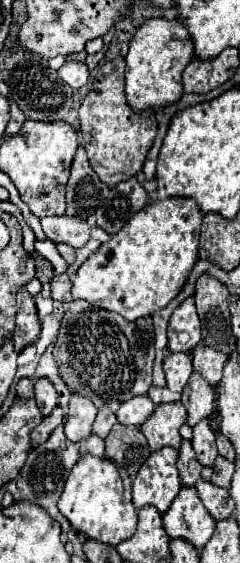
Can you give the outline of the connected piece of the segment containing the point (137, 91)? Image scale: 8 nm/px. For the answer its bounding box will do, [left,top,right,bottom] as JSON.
[126,19,192,111]

